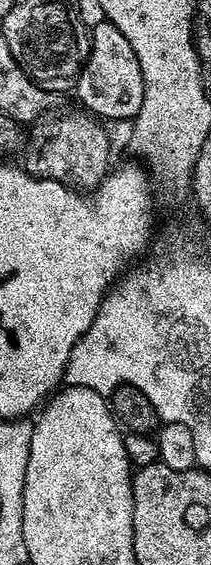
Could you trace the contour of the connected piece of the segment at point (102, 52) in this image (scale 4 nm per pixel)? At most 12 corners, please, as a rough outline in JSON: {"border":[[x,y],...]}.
{"border":[[99,19],[73,93],[88,114],[130,122],[145,79],[129,39]]}

